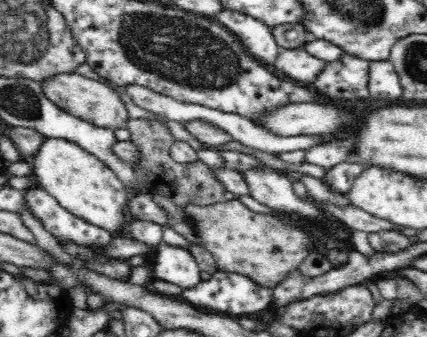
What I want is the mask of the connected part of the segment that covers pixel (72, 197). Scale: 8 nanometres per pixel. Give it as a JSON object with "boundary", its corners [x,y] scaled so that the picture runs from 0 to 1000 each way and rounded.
{"boundary":[[[108,407],[98,415],[84,460],[77,460],[70,472],[70,487],[77,493],[73,516],[84,525],[91,555],[133,591],[133,599],[148,617],[171,632],[171,638],[227,668],[232,677],[265,688],[265,694],[288,682],[288,659],[297,650],[295,611],[309,573],[279,534],[269,510],[260,507],[234,469],[204,451],[171,418]]]}

